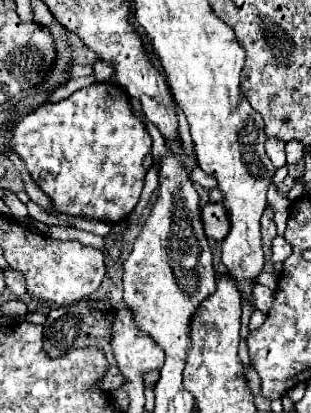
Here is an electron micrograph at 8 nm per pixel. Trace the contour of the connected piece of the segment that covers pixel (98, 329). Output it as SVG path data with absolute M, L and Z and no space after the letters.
M80 300L80 302L68 304L68 306L54 308L48 314L48 320L44 324L44 350L52 358L58 358L58 356L64 356L72 348L84 348L84 346L104 348L104 354L106 354L110 366L108 366L106 376L102 378L100 386L106 392L114 392L124 384L124 376L120 378L120 370L118 370L118 364L114 360L114 354L112 354L112 346L110 346L114 316L116 316L116 310L112 308L112 304L108 300Z

